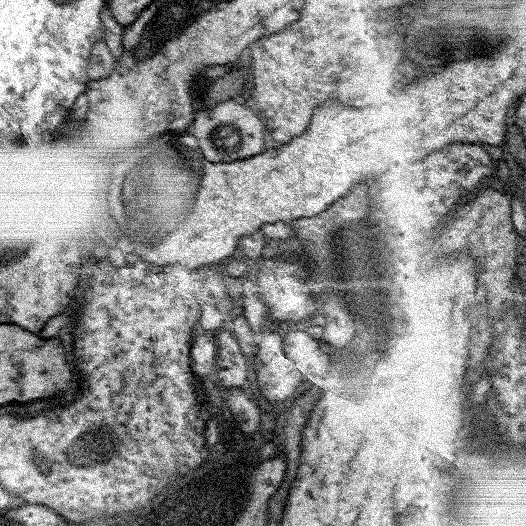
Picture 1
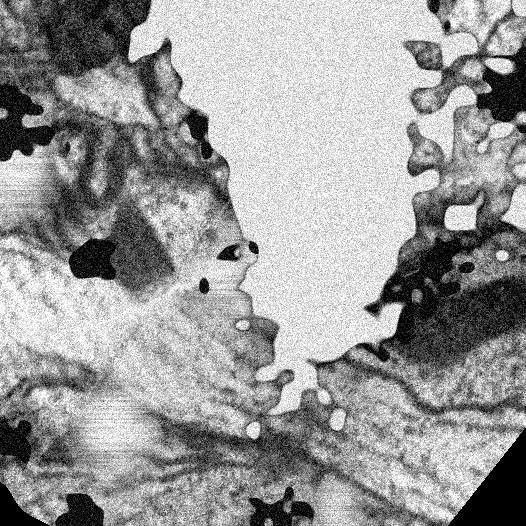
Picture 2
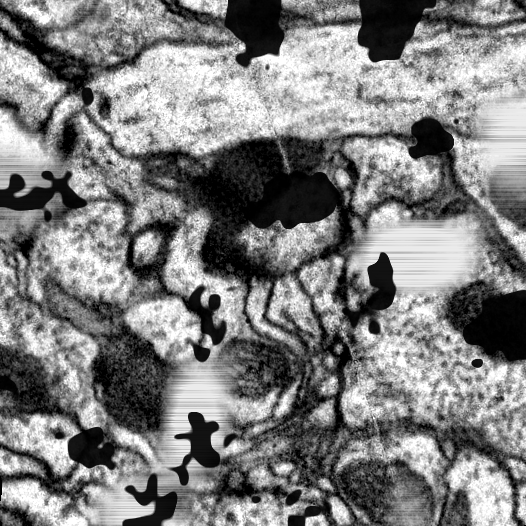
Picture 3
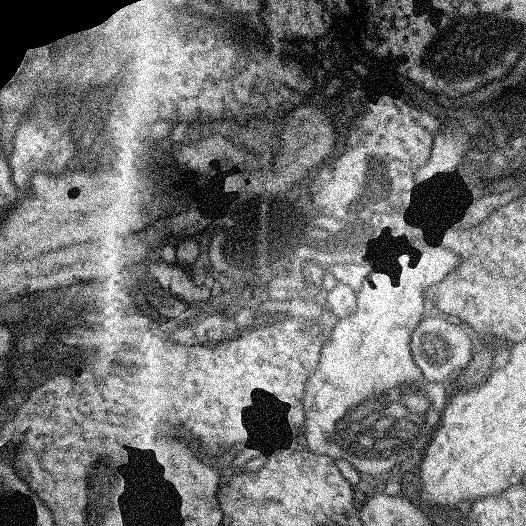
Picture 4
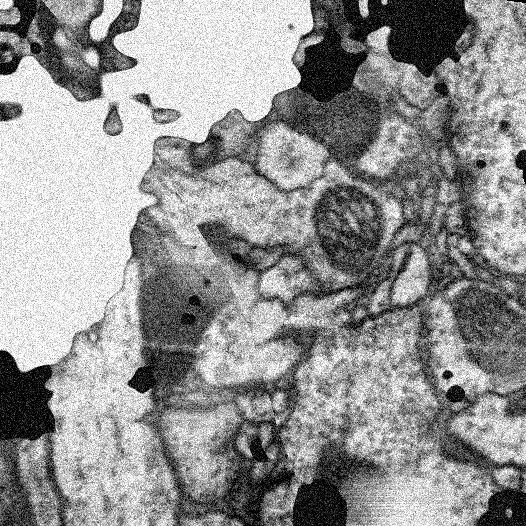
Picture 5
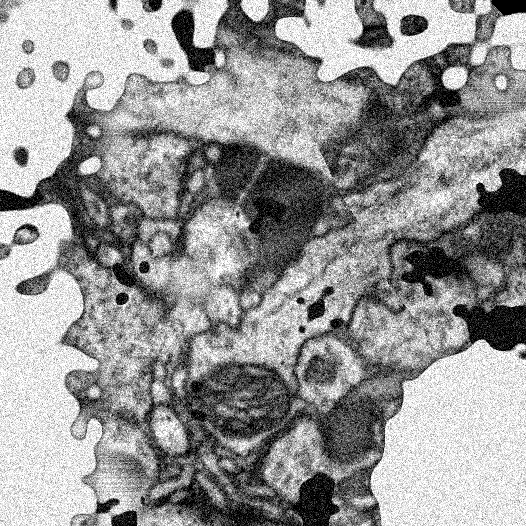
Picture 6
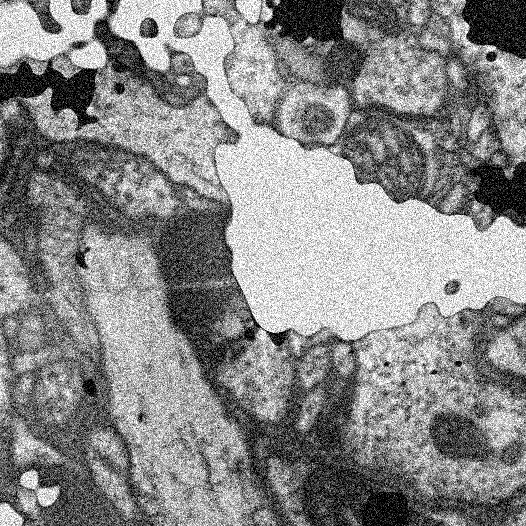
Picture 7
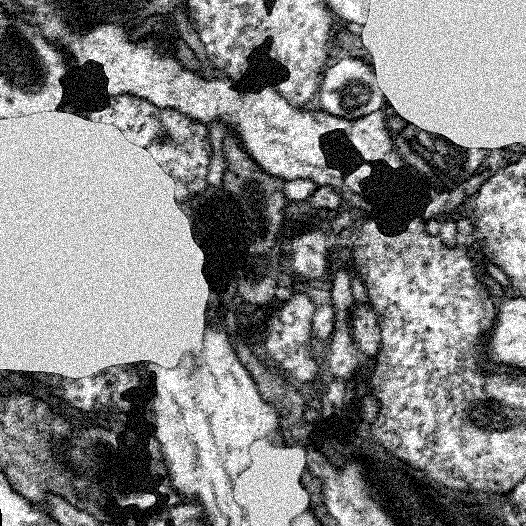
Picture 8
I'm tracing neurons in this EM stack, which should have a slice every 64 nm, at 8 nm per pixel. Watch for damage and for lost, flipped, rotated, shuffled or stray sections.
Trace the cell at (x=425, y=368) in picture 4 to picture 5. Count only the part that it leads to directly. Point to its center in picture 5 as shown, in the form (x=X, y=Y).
(x=291, y=160)

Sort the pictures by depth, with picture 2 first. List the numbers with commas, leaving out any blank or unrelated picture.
2, 3, 5, 6, 7, 1, 8, 4

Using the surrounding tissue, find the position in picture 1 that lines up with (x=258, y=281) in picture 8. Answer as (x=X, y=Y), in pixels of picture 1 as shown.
(x=338, y=320)

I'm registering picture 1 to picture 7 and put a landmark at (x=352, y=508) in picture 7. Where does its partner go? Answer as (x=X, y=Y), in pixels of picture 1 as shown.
(x=210, y=502)

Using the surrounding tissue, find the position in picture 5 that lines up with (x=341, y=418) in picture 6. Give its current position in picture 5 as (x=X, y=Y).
(x=328, y=128)

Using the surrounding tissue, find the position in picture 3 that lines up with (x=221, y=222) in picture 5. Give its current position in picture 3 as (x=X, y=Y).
(x=216, y=248)

